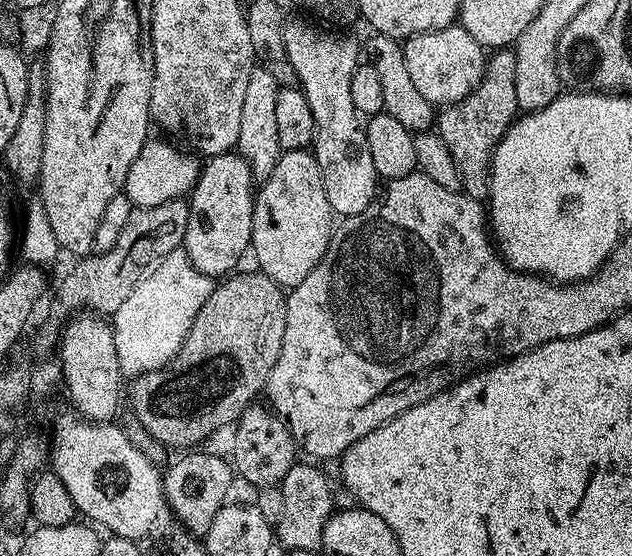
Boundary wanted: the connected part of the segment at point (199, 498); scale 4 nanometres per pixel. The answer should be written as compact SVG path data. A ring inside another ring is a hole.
M192 450L181 460L176 460L163 473L164 497L172 507L172 515L183 527L189 529L193 536L203 538L210 530L210 522L214 522L214 514L224 507L229 499L228 491L234 481L234 468L227 459L215 456L212 452Z

